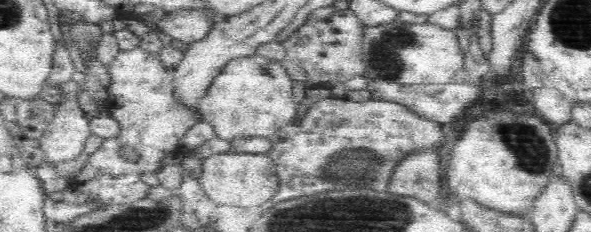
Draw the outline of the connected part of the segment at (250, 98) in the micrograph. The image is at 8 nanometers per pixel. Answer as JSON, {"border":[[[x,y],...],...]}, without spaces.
{"border":[[[231,59],[227,66],[223,66],[221,74],[213,78],[213,84],[207,88],[205,96],[198,100],[199,112],[203,120],[215,128],[216,136],[223,140],[228,141],[235,137],[275,139],[275,130],[280,132],[281,126],[287,126],[297,114],[299,103],[293,100],[289,78],[281,65],[275,65],[267,74],[257,74],[257,78],[245,78],[247,82],[243,82],[241,60]]]}

